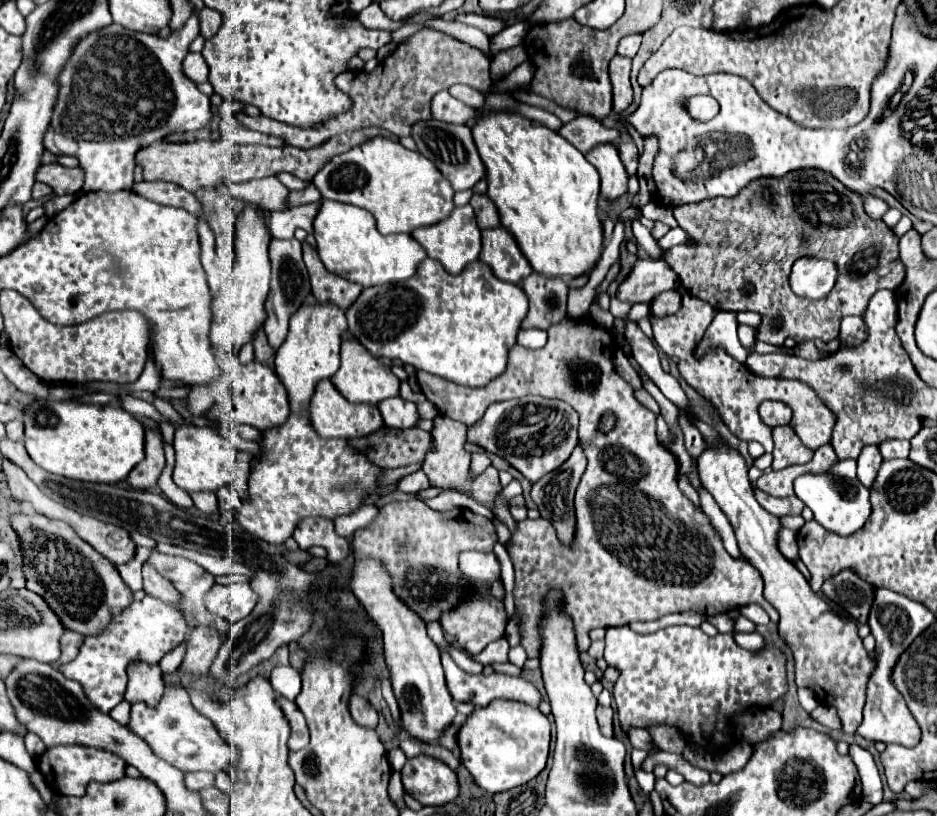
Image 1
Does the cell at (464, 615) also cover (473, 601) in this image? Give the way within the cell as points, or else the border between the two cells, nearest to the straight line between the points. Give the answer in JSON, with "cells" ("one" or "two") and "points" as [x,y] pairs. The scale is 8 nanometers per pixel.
{"cells":"one","points":[[471,608]]}

